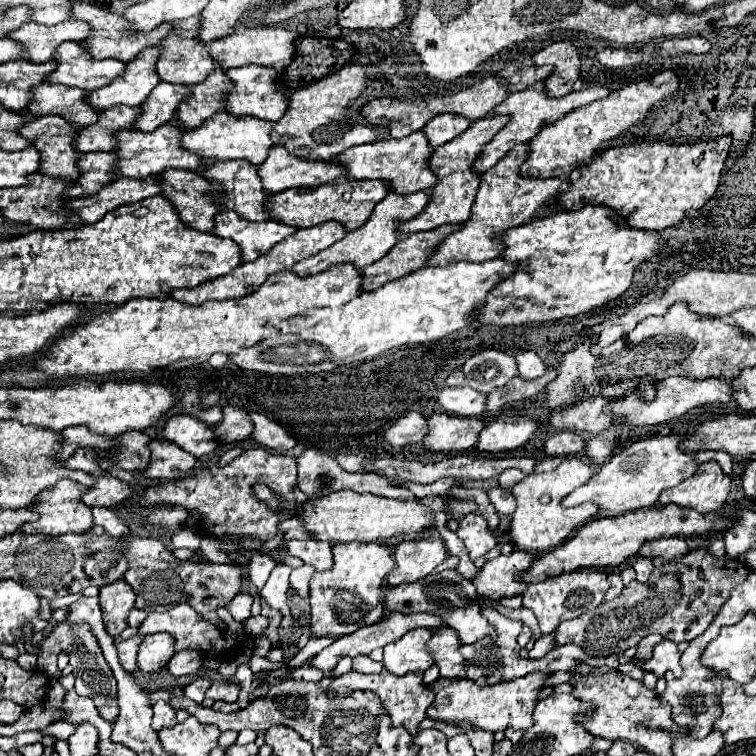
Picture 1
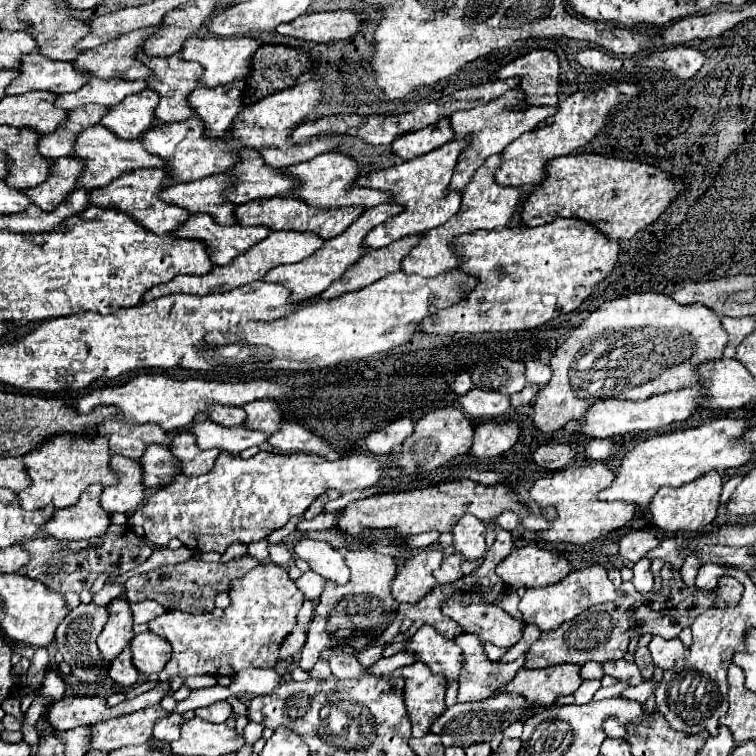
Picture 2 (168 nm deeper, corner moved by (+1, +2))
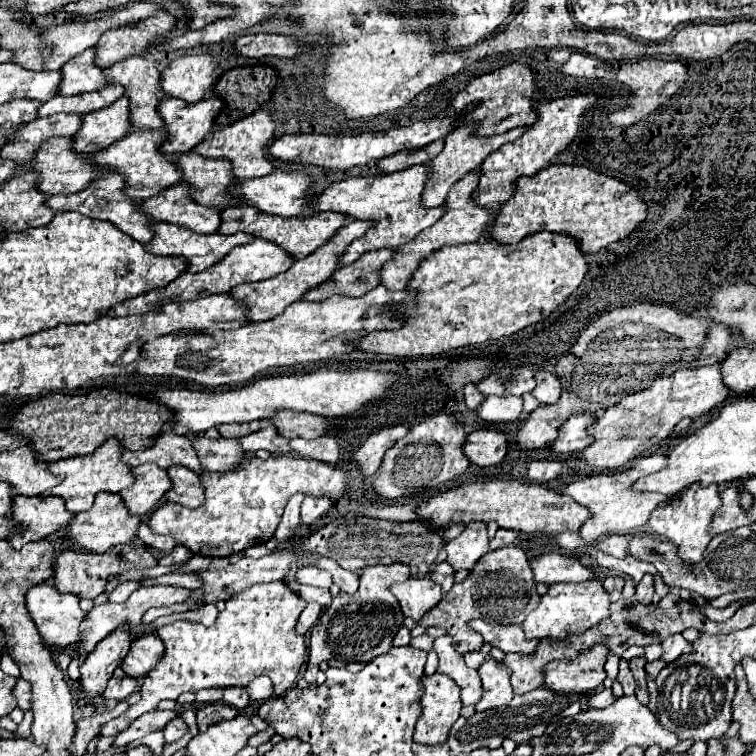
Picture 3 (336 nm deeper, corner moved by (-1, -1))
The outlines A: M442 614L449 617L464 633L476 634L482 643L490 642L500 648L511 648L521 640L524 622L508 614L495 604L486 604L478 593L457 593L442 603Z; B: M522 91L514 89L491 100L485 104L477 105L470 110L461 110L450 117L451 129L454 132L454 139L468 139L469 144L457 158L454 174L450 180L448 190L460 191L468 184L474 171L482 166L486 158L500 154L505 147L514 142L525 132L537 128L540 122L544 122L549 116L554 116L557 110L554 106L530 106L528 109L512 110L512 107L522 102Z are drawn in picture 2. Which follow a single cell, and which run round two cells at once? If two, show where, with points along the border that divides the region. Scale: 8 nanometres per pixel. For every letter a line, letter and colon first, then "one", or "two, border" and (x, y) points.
A: one
B: one

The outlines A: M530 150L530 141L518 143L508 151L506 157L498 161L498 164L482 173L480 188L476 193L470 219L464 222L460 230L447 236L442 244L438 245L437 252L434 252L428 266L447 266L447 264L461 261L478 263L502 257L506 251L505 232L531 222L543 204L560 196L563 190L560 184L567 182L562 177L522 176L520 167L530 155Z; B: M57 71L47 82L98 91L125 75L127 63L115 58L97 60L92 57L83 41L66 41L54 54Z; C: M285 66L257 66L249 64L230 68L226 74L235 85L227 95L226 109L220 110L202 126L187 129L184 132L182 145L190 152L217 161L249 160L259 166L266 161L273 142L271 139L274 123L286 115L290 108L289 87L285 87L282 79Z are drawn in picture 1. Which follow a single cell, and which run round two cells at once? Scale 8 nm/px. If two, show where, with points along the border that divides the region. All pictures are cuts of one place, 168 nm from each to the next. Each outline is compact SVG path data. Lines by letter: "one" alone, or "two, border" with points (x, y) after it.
A: one
B: one
C: two, border (225, 110), (236, 115), (249, 114), (275, 122)

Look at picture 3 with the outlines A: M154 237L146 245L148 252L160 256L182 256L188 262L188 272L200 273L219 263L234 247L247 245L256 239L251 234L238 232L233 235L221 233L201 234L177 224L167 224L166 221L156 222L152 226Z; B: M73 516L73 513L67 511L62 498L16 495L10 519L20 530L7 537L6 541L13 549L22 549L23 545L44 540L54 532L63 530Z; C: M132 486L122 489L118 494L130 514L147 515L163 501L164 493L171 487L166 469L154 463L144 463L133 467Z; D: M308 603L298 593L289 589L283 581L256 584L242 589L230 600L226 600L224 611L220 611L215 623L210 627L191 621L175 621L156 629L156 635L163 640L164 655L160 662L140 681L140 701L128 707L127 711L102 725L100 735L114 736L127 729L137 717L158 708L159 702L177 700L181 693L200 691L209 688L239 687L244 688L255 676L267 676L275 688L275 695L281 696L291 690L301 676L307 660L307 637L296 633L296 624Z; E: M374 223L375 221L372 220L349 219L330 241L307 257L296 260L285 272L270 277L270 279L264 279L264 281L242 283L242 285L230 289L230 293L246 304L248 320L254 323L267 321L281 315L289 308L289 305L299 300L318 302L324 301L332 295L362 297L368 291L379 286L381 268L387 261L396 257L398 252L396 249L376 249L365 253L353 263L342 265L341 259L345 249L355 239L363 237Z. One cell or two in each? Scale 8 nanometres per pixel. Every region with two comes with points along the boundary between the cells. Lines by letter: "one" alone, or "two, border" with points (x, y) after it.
A: one
B: one
C: one
D: one
E: two, border (342, 265), (320, 284), (311, 288), (302, 299)

